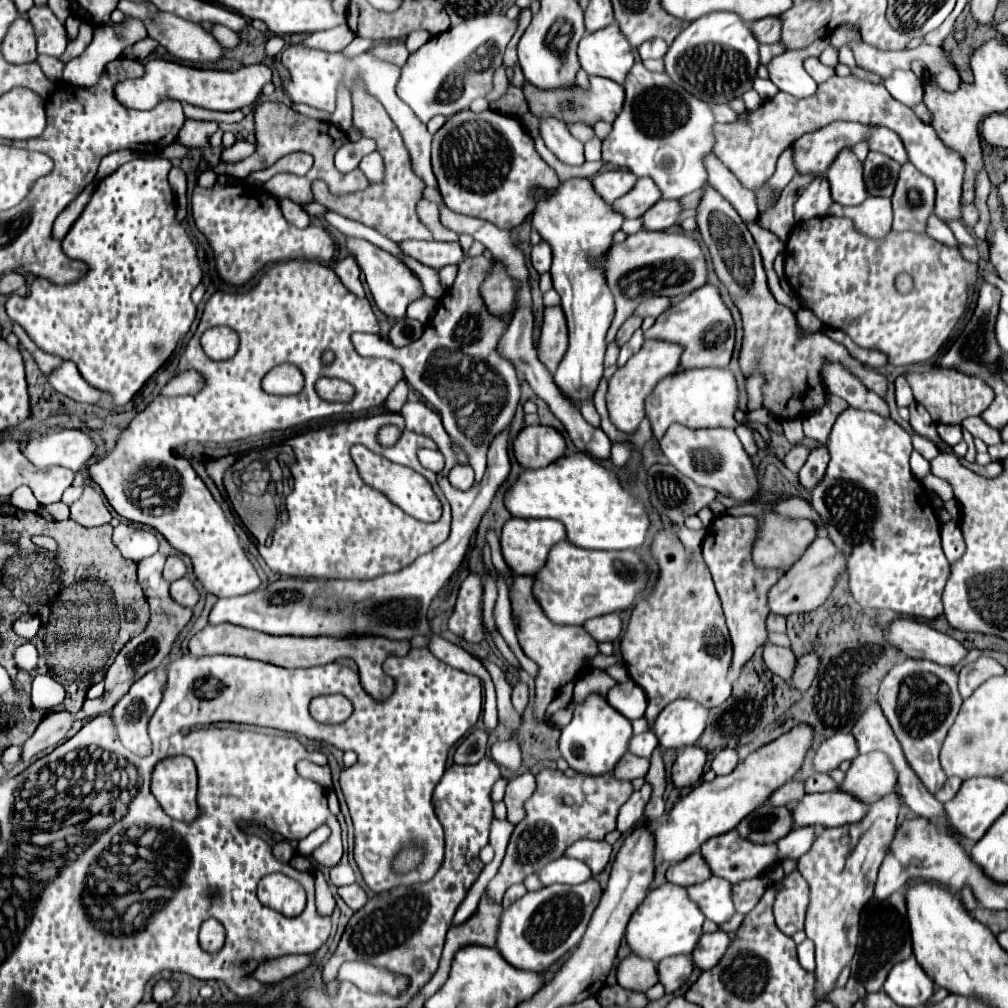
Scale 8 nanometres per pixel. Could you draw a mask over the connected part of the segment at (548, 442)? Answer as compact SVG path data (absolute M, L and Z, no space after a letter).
M525 426L513 440L513 456L521 468L545 468L565 452L563 436L551 426Z

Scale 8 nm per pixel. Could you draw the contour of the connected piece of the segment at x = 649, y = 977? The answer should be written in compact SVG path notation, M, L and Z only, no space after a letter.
M629 954L621 964L619 964L619 986L623 986L625 990L633 990L633 992L645 992L647 988L651 988L653 984L659 982L657 974L655 974L655 962L651 960L643 960L635 954Z

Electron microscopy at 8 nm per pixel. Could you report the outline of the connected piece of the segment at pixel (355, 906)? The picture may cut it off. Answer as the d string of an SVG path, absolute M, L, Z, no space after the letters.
M349 884L349 886L341 886L339 896L343 898L343 902L351 908L351 910L359 910L365 902L367 902L367 894L363 892L363 888L359 884Z

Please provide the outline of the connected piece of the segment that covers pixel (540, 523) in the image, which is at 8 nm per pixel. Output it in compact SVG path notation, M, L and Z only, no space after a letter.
M509 518L501 530L501 552L511 568L513 574L533 576L545 564L545 558L553 544L565 540L565 526L557 520L523 520L523 518Z

